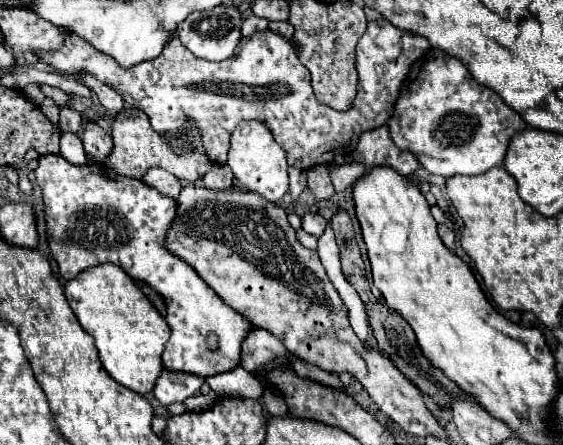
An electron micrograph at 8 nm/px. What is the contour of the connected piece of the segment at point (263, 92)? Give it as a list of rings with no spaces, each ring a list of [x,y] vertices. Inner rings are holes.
[[[385,17],[367,23],[363,43],[357,45],[357,97],[347,111],[335,111],[319,103],[311,89],[311,75],[299,61],[291,39],[269,29],[243,37],[233,57],[211,63],[195,57],[173,37],[165,51],[151,59],[137,63],[137,67],[121,67],[111,55],[101,55],[91,43],[69,29],[61,29],[63,45],[55,51],[37,51],[41,63],[55,71],[75,77],[77,73],[95,75],[101,83],[115,89],[123,101],[143,111],[157,133],[179,131],[185,125],[195,125],[201,131],[205,155],[213,163],[227,163],[229,137],[239,121],[261,119],[275,135],[275,141],[287,151],[287,161],[295,169],[311,169],[313,165],[329,165],[335,155],[349,155],[357,145],[361,133],[377,129],[393,115],[393,105],[399,87],[409,73],[409,67],[425,55],[431,47],[427,39],[405,33],[393,27]]]

